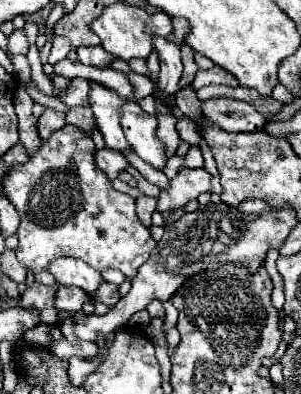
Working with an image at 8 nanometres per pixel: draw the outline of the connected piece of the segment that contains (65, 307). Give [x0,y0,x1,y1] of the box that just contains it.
[54,285,90,311]

